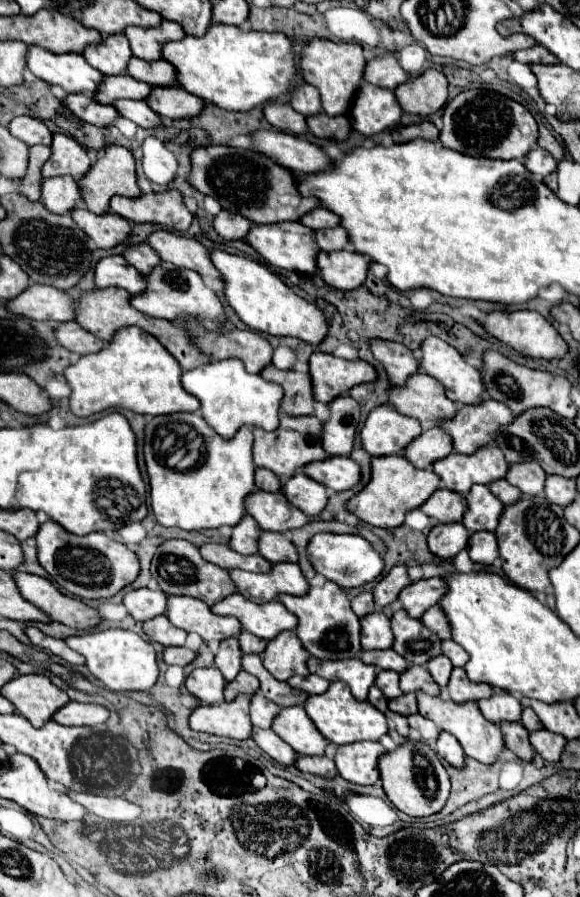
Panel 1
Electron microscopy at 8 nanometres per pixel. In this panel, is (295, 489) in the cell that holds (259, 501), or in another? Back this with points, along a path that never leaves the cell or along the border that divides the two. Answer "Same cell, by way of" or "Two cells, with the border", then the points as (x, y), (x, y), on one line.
Two cells, with the border (282, 492), (297, 509), (303, 510), (303, 513), (306, 513), (311, 519)

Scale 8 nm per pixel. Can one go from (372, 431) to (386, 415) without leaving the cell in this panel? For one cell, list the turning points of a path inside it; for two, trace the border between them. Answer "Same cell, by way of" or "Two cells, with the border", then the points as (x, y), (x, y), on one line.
Same cell, by way of (375, 421)

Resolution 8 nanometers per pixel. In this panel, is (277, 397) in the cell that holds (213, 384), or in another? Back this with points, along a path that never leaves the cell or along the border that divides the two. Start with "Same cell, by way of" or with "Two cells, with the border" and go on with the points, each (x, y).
Same cell, by way of (225, 388)

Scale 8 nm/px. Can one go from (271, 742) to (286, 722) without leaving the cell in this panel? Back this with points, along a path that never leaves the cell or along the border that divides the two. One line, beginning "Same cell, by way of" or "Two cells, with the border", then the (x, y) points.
Two cells, with the border (272, 729), (285, 743), (291, 745), (300, 756)

